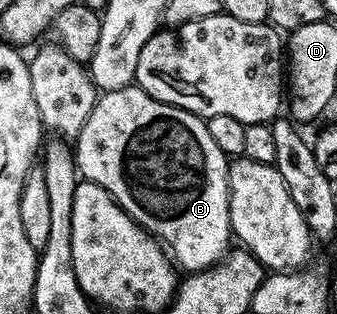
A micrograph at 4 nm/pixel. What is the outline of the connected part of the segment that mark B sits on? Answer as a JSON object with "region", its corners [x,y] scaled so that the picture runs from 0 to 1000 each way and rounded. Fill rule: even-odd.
{"region":[[[392,268],[341,290],[303,296],[288,315],[282,344],[270,344],[270,369],[258,369],[258,395],[246,395],[246,408],[223,443],[223,500],[237,564],[249,576],[279,580],[306,596],[338,643],[353,646],[418,723],[439,732],[469,771],[487,780],[516,838],[549,866],[614,860],[620,850],[644,844],[685,793],[691,717],[680,697],[682,506],[638,462],[638,446],[626,446],[626,420],[614,420],[608,392],[611,379],[591,373],[588,363],[570,363],[528,338],[460,318],[445,299],[424,293],[415,274]]]}

